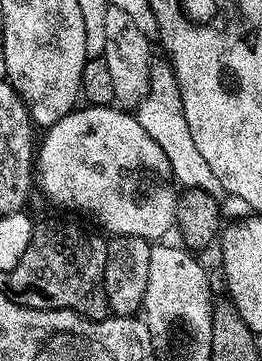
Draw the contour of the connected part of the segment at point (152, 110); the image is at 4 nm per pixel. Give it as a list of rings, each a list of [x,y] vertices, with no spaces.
[[[153,61],[148,94],[139,106],[135,107],[134,117],[140,121],[144,131],[156,141],[156,149],[168,162],[173,179],[184,190],[205,190],[206,193],[215,196],[221,193],[214,172],[210,172],[210,164],[206,164],[206,160],[202,160],[202,155],[198,153],[198,148],[194,148],[194,139],[190,137],[190,128],[186,128],[186,116],[182,112],[180,89],[167,61]]]

